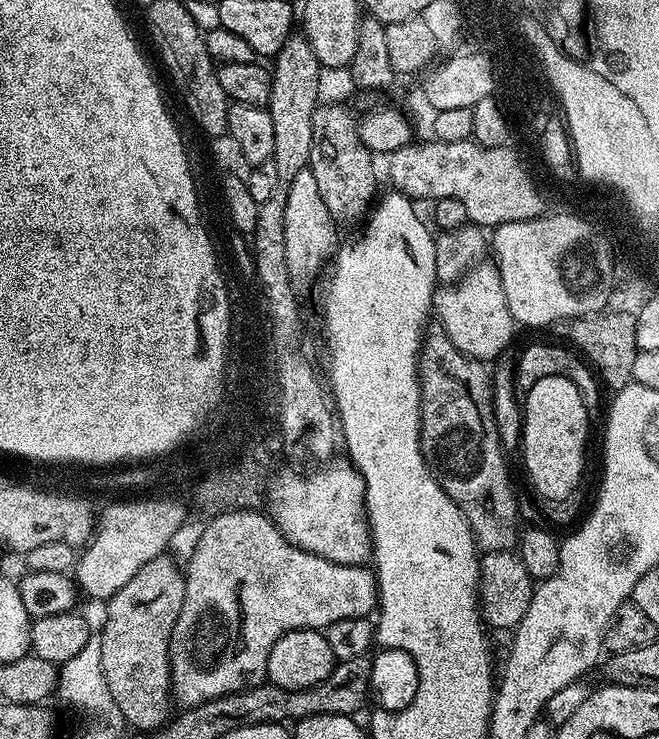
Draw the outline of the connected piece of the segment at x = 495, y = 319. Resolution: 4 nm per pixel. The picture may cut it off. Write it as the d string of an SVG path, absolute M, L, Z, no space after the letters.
M481 262L471 268L457 284L437 287L432 306L435 319L436 316L440 319L437 320L439 327L444 329L450 342L454 342L460 352L465 352L474 360L492 362L509 351L514 321L495 263Z

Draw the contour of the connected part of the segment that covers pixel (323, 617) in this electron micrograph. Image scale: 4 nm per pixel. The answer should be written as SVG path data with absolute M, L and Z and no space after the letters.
M263 511L221 512L205 523L198 546L186 560L182 614L168 647L175 703L191 706L258 687L265 683L266 662L278 638L303 628L326 630L342 618L371 617L377 608L376 573L371 567L335 564L294 546Z

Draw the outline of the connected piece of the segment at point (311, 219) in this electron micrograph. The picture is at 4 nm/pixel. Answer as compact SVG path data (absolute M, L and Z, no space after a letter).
M307 170L300 172L291 183L285 212L286 266L297 285L310 283L319 274L320 267L324 263L325 267L333 259L338 247L336 228L337 221L333 220L330 210L326 210L326 202L322 202L322 193L318 191L314 174Z

